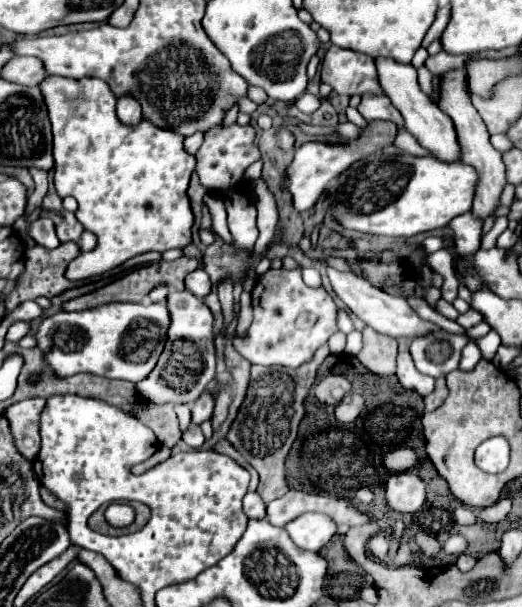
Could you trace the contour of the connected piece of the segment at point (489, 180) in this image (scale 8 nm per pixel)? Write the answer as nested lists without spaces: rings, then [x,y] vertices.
[[[452,69],[452,71],[444,73],[444,75],[440,75],[442,87],[440,87],[438,103],[444,109],[444,113],[450,115],[452,121],[454,121],[454,127],[456,127],[456,133],[458,133],[458,143],[460,143],[460,161],[476,167],[478,173],[480,173],[472,213],[478,215],[478,219],[486,219],[486,217],[494,215],[494,211],[500,207],[500,195],[502,195],[504,185],[506,185],[506,165],[502,161],[502,153],[498,153],[492,147],[490,133],[488,133],[486,125],[482,123],[482,117],[478,115],[478,111],[474,109],[474,105],[470,101],[466,77],[468,75],[466,75],[464,69]]]

